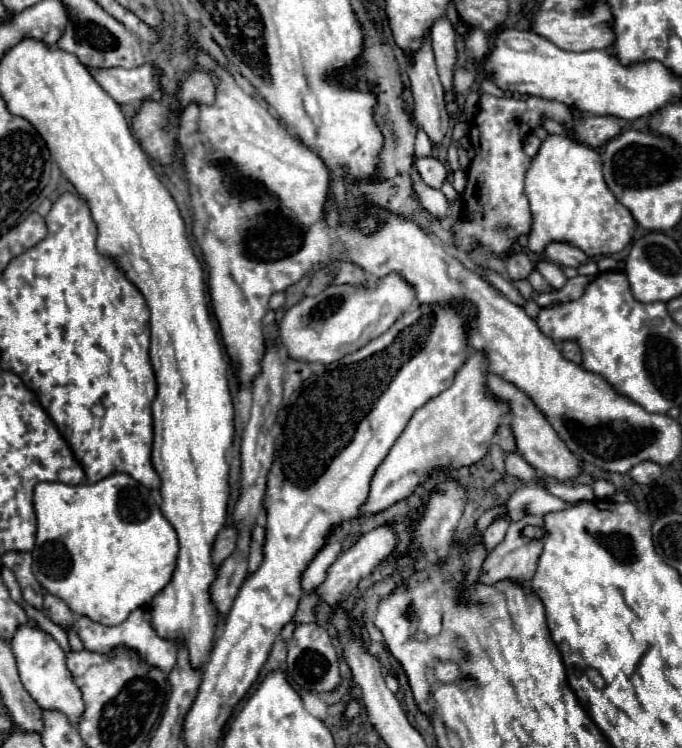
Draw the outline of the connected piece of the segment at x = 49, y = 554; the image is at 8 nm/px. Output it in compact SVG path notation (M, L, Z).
M111 474L91 486L41 482L35 486L33 506L37 514L37 542L33 548L35 578L75 614L87 616L105 626L121 624L129 612L151 604L151 600L171 582L177 566L177 534L173 526L165 522L151 492L131 476Z

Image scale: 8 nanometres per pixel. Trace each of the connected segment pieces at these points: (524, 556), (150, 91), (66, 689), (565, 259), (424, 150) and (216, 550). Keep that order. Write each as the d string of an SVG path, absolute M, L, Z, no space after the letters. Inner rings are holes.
M541 516L523 518L521 522L513 522L507 530L505 540L497 546L483 562L483 570L479 576L481 584L497 584L501 580L513 580L517 586L527 586L535 574L537 558L543 550L541 540L527 540L521 536L521 526L525 524L541 524Z
M143 64L139 68L109 68L109 70L89 70L101 88L117 102L131 104L153 96L161 88L163 72L153 64Z
M19 626L19 630L15 632L15 636L11 640L11 648L13 648L15 660L17 660L21 682L25 686L25 690L31 694L31 698L43 710L57 710L57 712L67 716L69 724L77 726L83 712L85 712L83 696L81 696L81 690L75 686L73 676L69 674L69 670L65 666L65 652L53 640L53 636L49 636L43 630L37 630L37 628Z
M549 242L545 252L547 252L547 258L551 262L557 262L559 266L573 266L573 268L577 268L579 264L589 260L583 250L571 246L567 242Z
M418 129L415 139L414 154L416 157L430 156L433 145L429 140L427 134L422 130Z
M227 526L219 532L219 536L215 540L215 546L213 546L213 562L215 564L221 564L235 550L237 538L239 538L239 534L237 534L235 526Z

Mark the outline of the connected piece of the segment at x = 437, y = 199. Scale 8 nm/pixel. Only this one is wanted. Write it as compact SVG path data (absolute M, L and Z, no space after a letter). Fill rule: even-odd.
M411 168L411 180L413 180L413 188L415 192L419 194L421 198L421 204L435 216L435 218L445 218L447 216L447 210L449 210L449 204L447 204L447 198L441 190L435 190L435 188L429 188L427 184L423 184L423 180L419 178L417 170Z

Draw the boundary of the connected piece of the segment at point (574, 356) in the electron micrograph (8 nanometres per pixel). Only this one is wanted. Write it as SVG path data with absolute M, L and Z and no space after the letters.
M565 342L563 348L561 348L563 356L569 360L569 362L575 362L575 364L581 364L581 350L575 342Z

